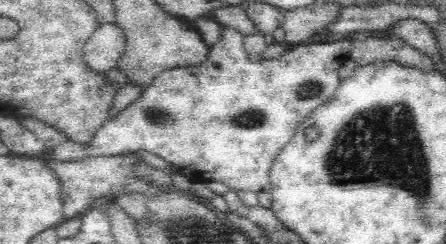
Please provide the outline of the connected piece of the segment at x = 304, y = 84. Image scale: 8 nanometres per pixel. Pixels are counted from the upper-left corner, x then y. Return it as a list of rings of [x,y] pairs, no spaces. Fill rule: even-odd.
[[[224,27],[224,37],[218,45],[212,47],[210,59],[200,67],[178,67],[168,69],[156,77],[152,87],[148,87],[136,103],[124,109],[114,121],[106,121],[98,135],[86,145],[66,143],[54,149],[52,159],[58,161],[82,161],[86,157],[120,157],[126,151],[150,151],[162,163],[168,163],[182,177],[188,177],[192,183],[224,183],[230,191],[256,193],[260,207],[272,211],[272,183],[270,171],[276,157],[290,143],[300,129],[300,123],[312,115],[312,111],[330,103],[330,99],[340,89],[338,69],[350,59],[352,37],[334,43],[312,43],[312,45],[292,45],[276,59],[264,59],[262,63],[250,63],[248,53],[242,49],[242,35],[234,29]]]

